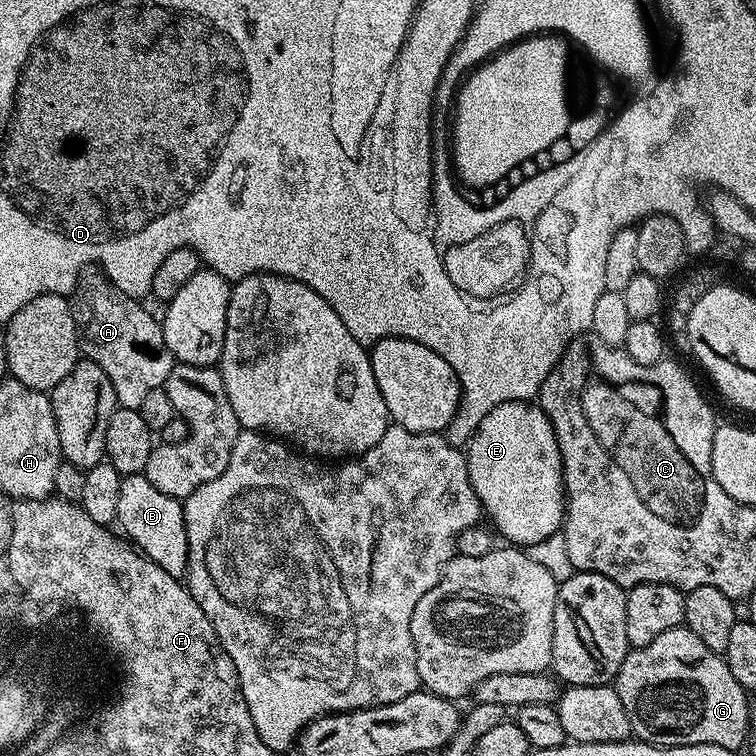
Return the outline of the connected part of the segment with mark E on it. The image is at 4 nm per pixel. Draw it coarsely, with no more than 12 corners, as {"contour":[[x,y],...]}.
{"contour":[[511,400],[466,445],[491,527],[561,531],[564,467],[539,403]]}

